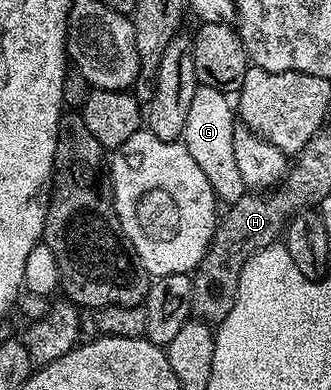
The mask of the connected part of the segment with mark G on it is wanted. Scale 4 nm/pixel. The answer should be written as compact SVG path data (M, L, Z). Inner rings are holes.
M197 87L194 99L190 102L190 110L186 114L186 126L182 143L186 150L190 150L190 158L198 162L202 174L206 174L206 182L214 190L217 201L225 205L232 205L238 198L246 194L242 174L238 170L234 159L234 130L236 120L234 117L234 104L227 95L213 88Z

